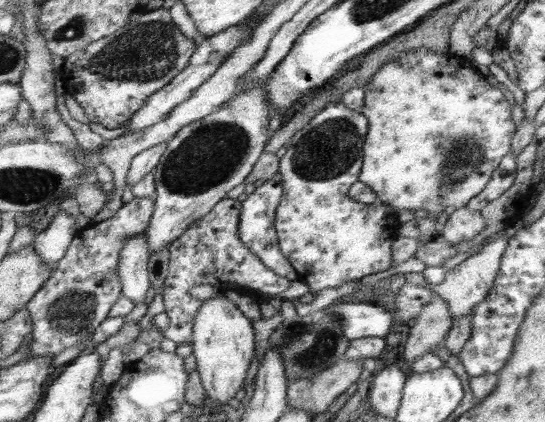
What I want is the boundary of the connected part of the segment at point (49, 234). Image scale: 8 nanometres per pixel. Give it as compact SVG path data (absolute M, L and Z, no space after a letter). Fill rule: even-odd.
M63 210L59 211L55 220L32 241L35 250L43 257L48 267L55 267L63 260L72 245L72 239L80 230L75 216L69 216Z

